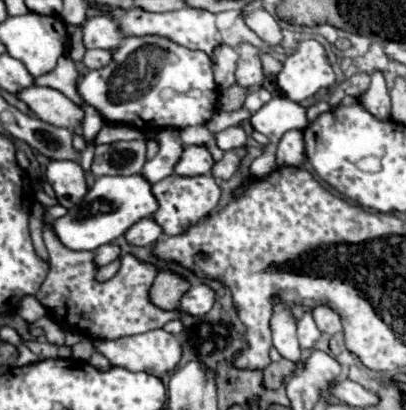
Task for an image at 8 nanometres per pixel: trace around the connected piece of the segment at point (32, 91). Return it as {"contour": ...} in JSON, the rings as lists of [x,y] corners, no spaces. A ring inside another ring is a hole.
{"contour":[[[25,87],[17,93],[17,99],[21,99],[37,119],[49,125],[65,129],[77,129],[81,125],[83,111],[71,99],[51,87]]]}

